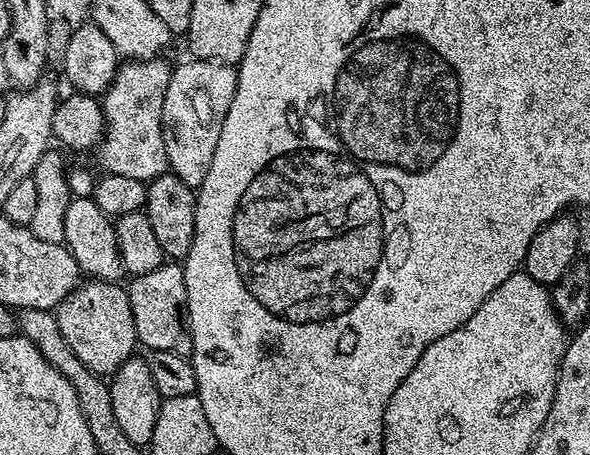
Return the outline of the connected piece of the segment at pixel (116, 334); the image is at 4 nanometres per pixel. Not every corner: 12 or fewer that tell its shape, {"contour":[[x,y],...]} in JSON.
{"contour":[[84,279],[54,313],[69,350],[110,377],[136,351],[126,287]]}

